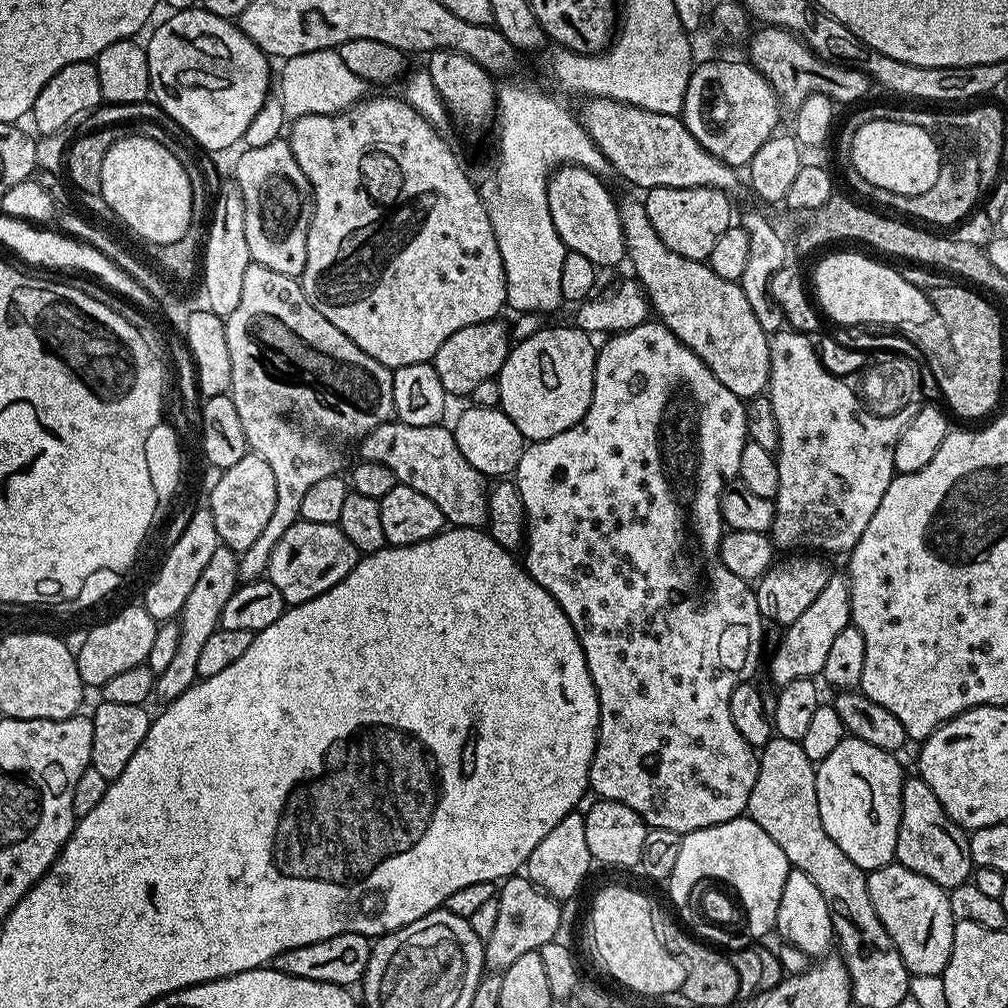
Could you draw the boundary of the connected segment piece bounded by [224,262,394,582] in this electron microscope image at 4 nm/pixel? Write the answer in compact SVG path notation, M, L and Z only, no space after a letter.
M255 262L246 266L246 275L242 277L242 298L224 320L224 329L226 346L230 346L230 395L234 410L238 410L242 434L246 434L249 449L270 466L276 487L274 514L270 514L270 522L266 522L258 539L239 553L238 574L241 581L247 582L259 580L267 573L274 550L278 542L282 542L282 534L300 519L302 498L310 491L310 486L341 471L339 454L326 441L316 440L308 428L316 428L320 436L341 436L344 440L356 442L376 427L391 421L394 416L393 369L370 358L370 354L346 338L334 322L322 318L306 298L304 285L297 277L278 274L278 270L270 270Z

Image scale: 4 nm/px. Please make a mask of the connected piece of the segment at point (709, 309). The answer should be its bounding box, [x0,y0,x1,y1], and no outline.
[619,199,770,402]

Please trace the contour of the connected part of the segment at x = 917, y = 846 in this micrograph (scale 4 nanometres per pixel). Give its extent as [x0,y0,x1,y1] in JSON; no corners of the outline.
[895,779,974,888]

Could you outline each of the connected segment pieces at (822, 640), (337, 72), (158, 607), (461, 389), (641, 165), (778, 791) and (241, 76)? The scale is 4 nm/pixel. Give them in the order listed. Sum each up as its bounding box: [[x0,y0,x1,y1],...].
[[772,574,852,686],[278,48,366,121],[142,506,221,622],[430,318,514,397],[578,96,742,194],[747,735,884,944],[146,7,274,154]]

